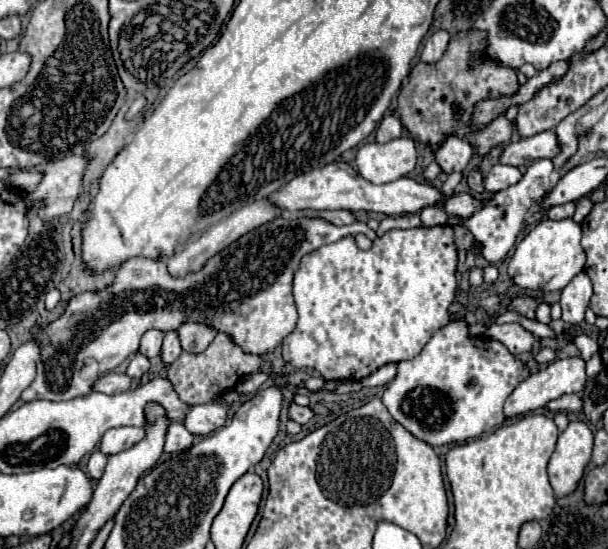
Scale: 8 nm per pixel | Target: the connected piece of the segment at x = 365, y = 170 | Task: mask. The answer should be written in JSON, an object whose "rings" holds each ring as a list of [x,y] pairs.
{"rings":[[[397,138],[387,144],[369,142],[359,148],[355,162],[365,180],[385,184],[407,176],[415,168],[417,152],[411,138]]]}

